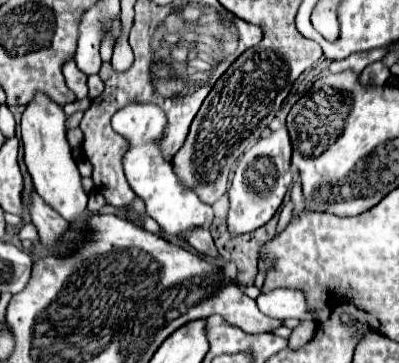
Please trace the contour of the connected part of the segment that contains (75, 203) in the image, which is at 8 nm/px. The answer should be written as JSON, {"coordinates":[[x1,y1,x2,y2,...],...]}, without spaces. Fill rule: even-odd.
{"coordinates":[[38,92,24,108,20,122,21,143,24,144,24,164,32,176,36,192,68,222,84,220,88,196,80,184,80,172,72,158,72,148,66,140,66,114,46,94]]}

